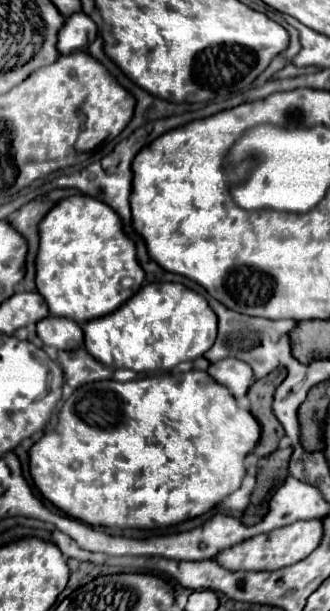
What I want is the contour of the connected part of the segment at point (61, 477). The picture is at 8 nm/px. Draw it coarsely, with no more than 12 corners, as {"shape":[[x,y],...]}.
{"shape":[[206,371],[96,381],[30,449],[66,515],[154,529],[260,441]]}

